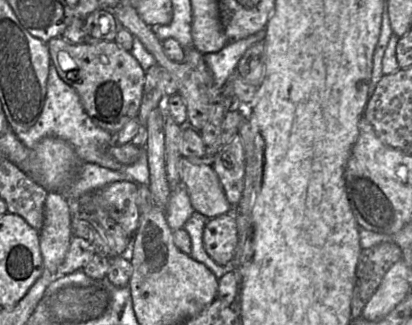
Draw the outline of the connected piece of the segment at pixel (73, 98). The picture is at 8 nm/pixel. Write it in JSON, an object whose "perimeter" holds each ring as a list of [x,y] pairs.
{"perimeter":[[[52,63],[49,69],[49,75],[48,75],[47,86],[46,86],[46,95],[42,107],[42,111],[38,116],[36,122],[28,130],[20,134],[17,134],[16,136],[29,149],[33,148],[40,140],[42,140],[45,137],[57,137],[63,139],[73,147],[80,161],[86,163],[98,164],[102,167],[115,170],[121,173],[125,173],[131,176],[133,178],[133,182],[137,183],[138,185],[148,186],[149,184],[149,168],[148,168],[147,156],[146,156],[146,141],[147,141],[146,126],[140,125],[137,135],[130,142],[135,144],[137,147],[141,148],[140,157],[132,164],[123,164],[115,160],[112,156],[109,155],[109,148],[111,146],[118,146],[118,145],[112,145],[112,134],[94,124],[94,122],[85,112],[78,94],[75,92],[75,90],[72,87],[70,87],[59,77],[57,70]]]}

